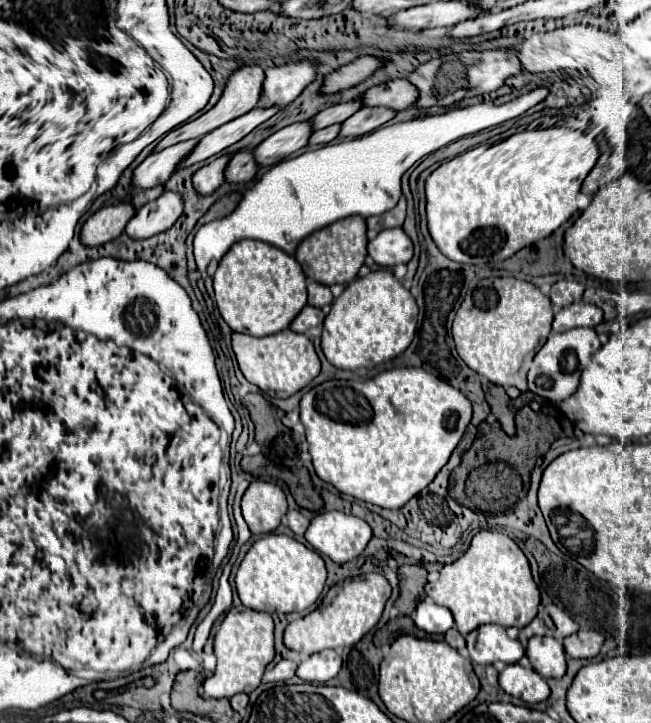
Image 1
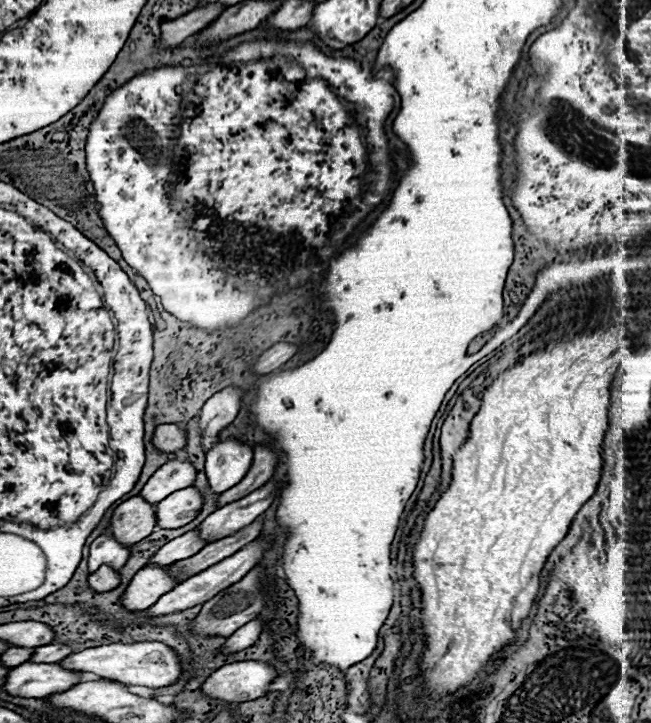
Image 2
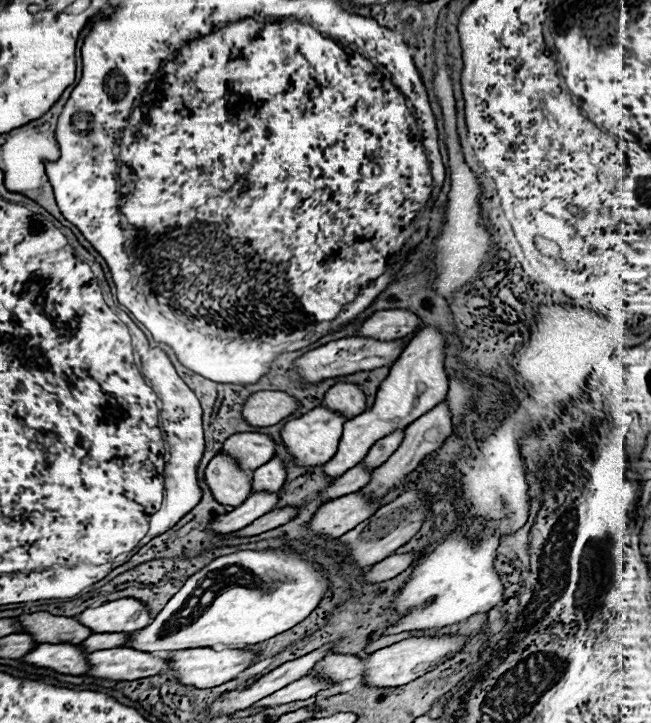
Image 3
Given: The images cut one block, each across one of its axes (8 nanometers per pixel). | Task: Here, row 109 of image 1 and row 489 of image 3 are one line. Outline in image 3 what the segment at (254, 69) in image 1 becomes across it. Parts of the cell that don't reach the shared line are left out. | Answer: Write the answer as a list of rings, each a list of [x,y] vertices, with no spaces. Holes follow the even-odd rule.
[[[228,454],[212,458],[204,472],[204,482],[218,502],[230,506],[240,506],[252,492],[252,472],[242,470],[236,458],[230,458]]]

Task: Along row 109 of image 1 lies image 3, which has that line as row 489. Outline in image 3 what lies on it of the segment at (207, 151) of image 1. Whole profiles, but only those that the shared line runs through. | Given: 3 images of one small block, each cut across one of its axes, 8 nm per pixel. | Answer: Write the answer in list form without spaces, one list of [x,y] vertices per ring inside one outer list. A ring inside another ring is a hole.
[[[272,458],[270,462],[252,472],[252,486],[254,490],[280,490],[286,482],[286,476],[286,460]]]

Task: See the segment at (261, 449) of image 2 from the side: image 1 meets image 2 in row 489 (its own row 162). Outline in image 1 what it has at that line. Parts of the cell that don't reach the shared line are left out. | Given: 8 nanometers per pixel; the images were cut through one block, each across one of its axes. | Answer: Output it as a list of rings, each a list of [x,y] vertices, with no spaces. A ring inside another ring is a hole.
[[[254,152],[234,154],[226,168],[226,182],[250,182],[258,172],[258,162],[254,160]]]

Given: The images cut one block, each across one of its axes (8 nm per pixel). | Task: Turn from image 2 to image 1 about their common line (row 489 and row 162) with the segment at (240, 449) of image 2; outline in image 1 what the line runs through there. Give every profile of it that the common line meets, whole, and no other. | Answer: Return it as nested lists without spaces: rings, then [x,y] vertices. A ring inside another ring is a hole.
[[[224,154],[224,156],[218,156],[216,160],[212,160],[210,164],[202,166],[196,174],[194,174],[194,186],[200,194],[212,194],[218,186],[222,186],[226,180],[224,180],[224,170],[226,170],[226,164],[230,162],[234,154]]]

